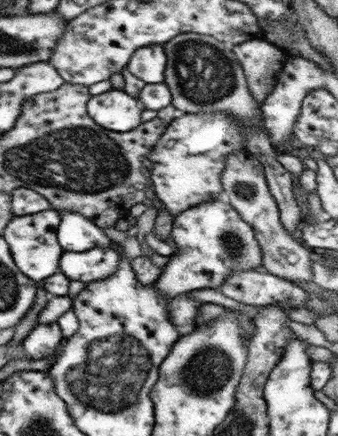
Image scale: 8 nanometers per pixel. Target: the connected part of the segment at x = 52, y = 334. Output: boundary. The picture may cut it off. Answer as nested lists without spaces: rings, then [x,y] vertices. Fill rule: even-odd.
[[[54,323],[38,324],[22,341],[28,360],[40,360],[53,355],[63,340],[60,326]]]

